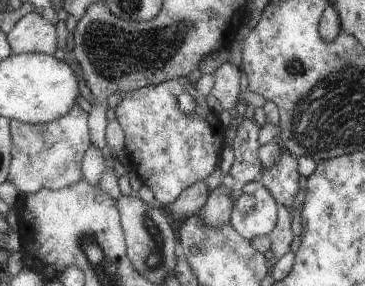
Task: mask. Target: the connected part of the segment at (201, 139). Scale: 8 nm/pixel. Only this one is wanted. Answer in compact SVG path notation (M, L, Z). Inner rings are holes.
M188 76L175 77L156 85L145 85L144 87L126 92L123 99L116 105L116 121L124 132L123 148L124 157L137 174L142 184L147 186L153 193L156 204L167 208L182 190L191 186L198 180L205 179L219 162L220 151L224 142L224 131L219 118L211 112L211 108L205 104L205 96L197 94L193 88L195 82ZM188 92L195 101L195 106L188 114L181 113L177 107L177 95Z

